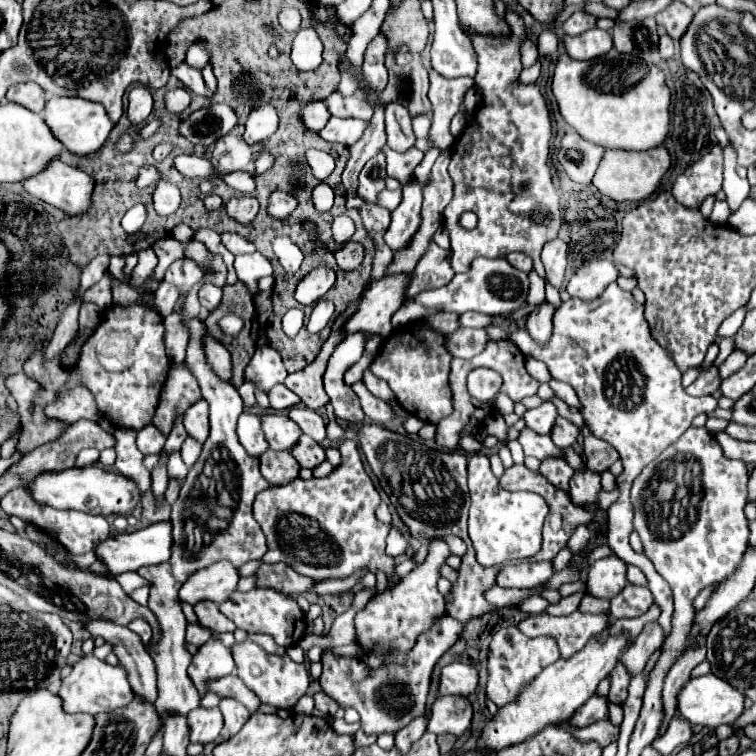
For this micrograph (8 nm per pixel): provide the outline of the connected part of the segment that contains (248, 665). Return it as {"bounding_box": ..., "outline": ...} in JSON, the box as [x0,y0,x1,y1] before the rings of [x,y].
{"bounding_box":[232,640,310,708],"outline":[[[248,640],[244,644],[234,644],[232,656],[236,660],[238,676],[242,678],[242,682],[250,690],[256,692],[256,696],[262,700],[262,704],[270,704],[270,706],[276,706],[276,708],[288,708],[288,706],[294,706],[300,700],[300,696],[304,696],[306,690],[308,690],[310,676],[308,676],[306,666],[292,662],[288,656],[266,654],[252,640]]]}

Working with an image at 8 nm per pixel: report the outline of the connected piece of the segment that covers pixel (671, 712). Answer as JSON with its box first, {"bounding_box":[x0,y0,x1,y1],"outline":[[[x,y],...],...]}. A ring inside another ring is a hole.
{"bounding_box":[658,646,706,736],"outline":[[[700,646],[696,650],[688,650],[686,654],[682,654],[674,666],[670,668],[668,676],[666,676],[666,682],[664,682],[664,688],[662,688],[662,702],[664,702],[664,722],[660,726],[660,732],[658,736],[662,736],[668,728],[668,722],[676,716],[676,708],[678,708],[678,692],[682,690],[682,686],[686,684],[686,680],[690,678],[690,672],[696,664],[700,664],[702,660],[706,658],[706,648]]]}

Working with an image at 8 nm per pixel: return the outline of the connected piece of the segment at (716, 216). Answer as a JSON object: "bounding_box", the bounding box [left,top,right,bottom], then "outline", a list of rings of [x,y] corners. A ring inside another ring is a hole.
{"bounding_box":[710,200,731,224],"outline":[[[716,200],[714,210],[710,214],[710,220],[714,220],[715,224],[726,224],[731,211],[725,200]]]}

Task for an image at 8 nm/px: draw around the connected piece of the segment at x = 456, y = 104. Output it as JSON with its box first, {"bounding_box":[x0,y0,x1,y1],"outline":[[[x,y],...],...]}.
{"bounding_box":[428,68,470,146],"outline":[[[434,68],[428,70],[430,74],[430,92],[428,98],[432,102],[432,128],[430,128],[430,142],[436,146],[450,146],[450,120],[460,110],[466,90],[470,88],[470,78],[444,78]]]}

